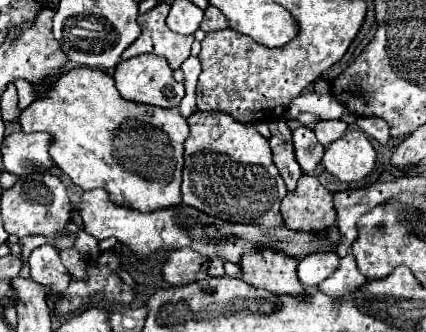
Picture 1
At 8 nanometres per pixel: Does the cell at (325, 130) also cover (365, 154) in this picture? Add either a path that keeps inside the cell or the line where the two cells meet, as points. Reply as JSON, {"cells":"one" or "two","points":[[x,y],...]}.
{"cells":"two","points":[[326,148],[333,141],[348,133],[348,130],[352,128]]}

